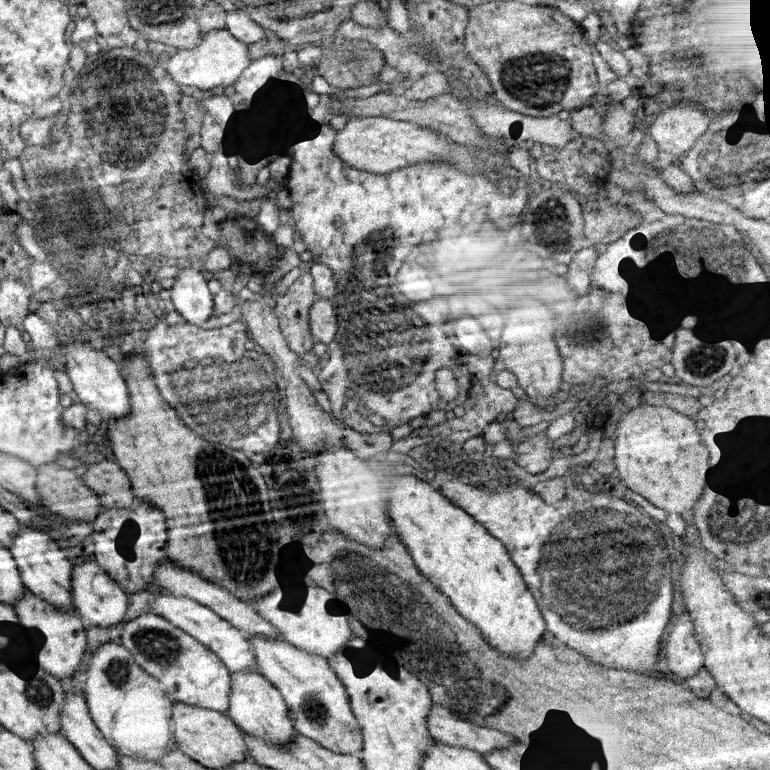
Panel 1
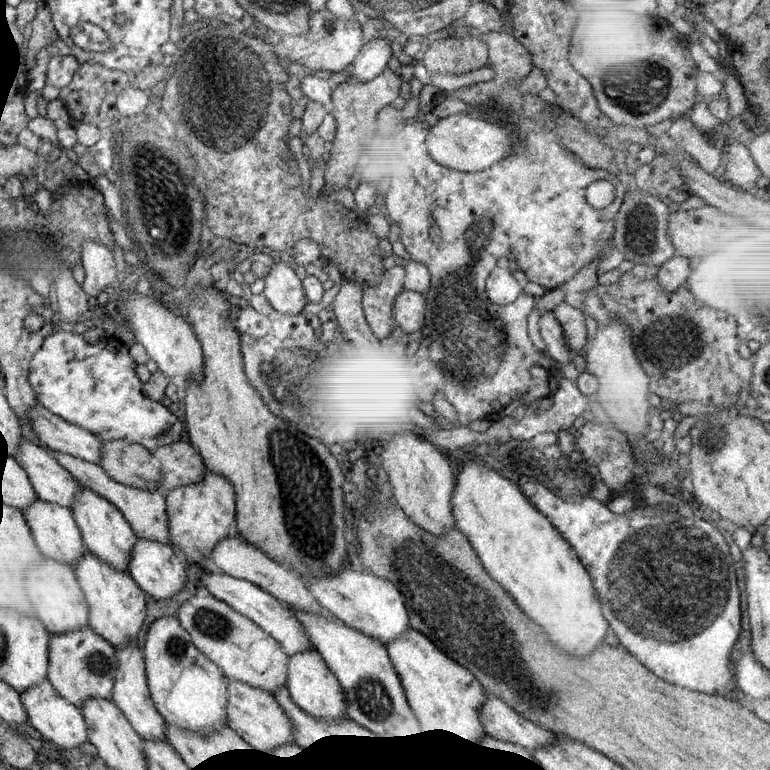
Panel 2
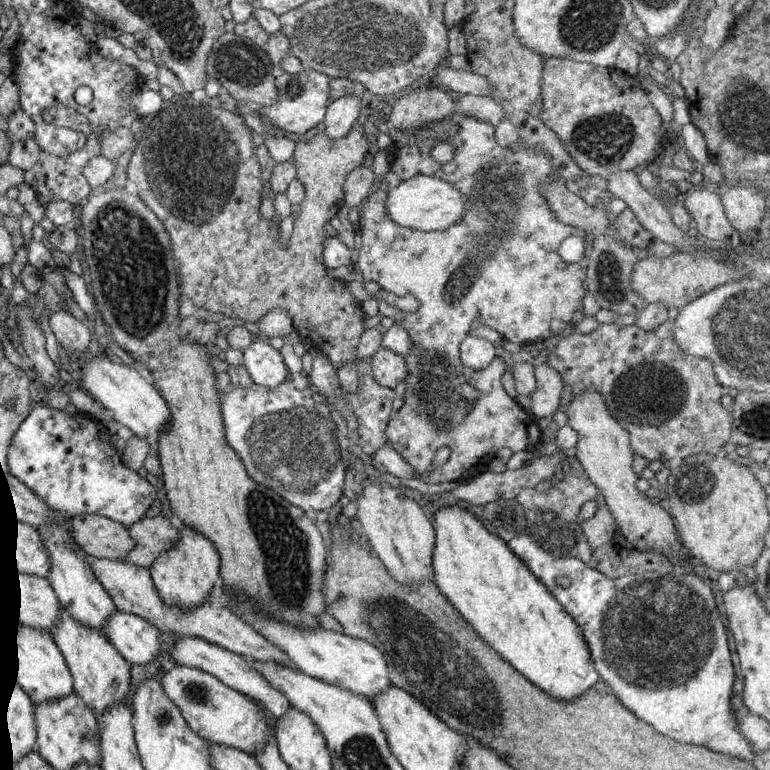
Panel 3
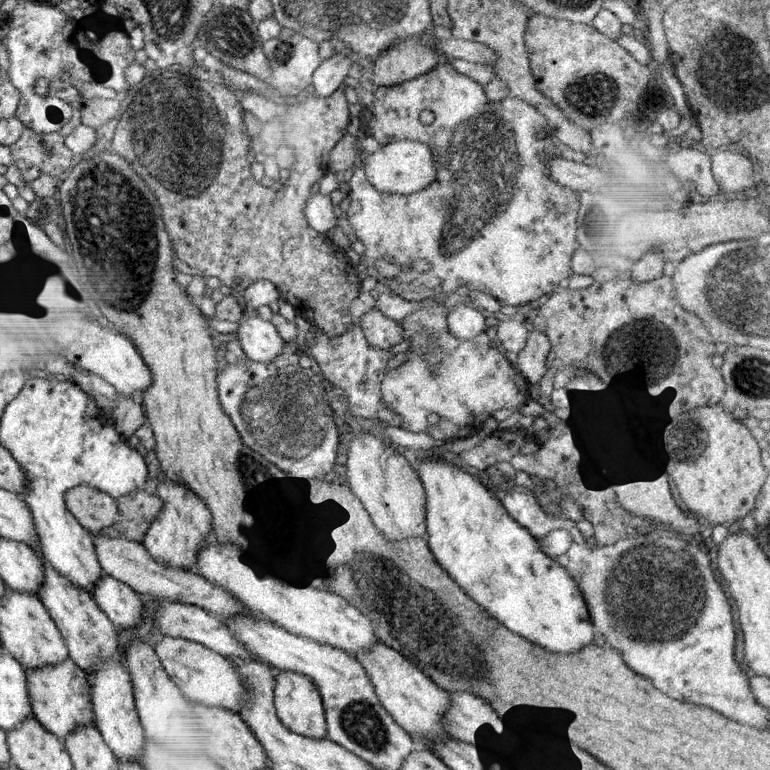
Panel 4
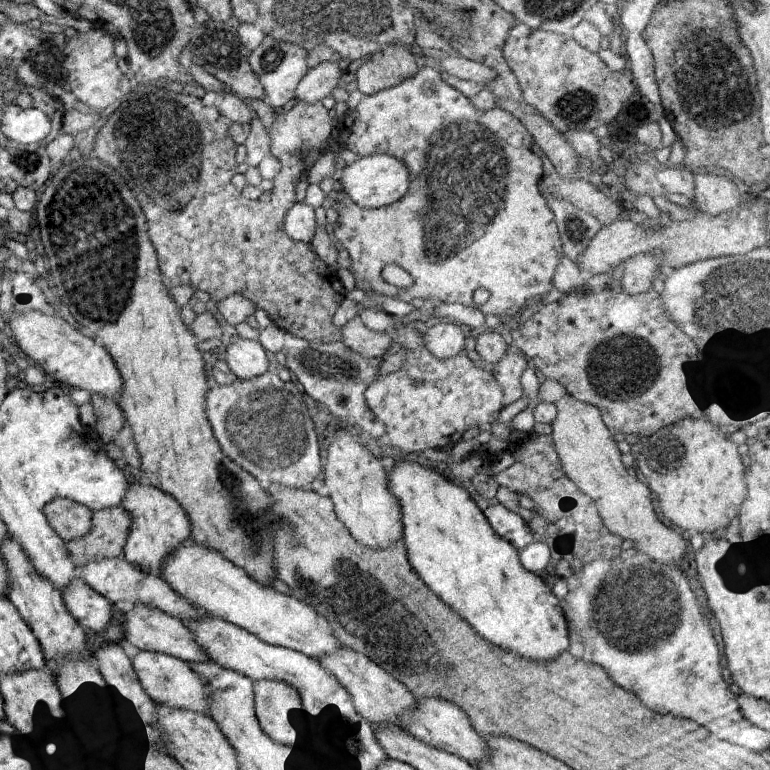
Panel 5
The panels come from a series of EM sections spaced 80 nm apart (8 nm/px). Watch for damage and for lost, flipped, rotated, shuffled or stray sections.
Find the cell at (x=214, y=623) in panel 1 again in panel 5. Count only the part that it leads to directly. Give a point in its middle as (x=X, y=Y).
(x=151, y=630)

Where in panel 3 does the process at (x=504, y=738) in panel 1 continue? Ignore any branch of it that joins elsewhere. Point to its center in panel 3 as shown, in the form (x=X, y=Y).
(x=483, y=768)

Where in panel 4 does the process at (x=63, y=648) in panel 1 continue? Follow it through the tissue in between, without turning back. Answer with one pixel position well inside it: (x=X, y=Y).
(x=91, y=638)

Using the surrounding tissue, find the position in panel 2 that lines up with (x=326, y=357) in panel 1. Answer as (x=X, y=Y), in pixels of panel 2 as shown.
(x=407, y=352)

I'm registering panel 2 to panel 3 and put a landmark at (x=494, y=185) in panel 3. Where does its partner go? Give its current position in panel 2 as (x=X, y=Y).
(x=527, y=127)

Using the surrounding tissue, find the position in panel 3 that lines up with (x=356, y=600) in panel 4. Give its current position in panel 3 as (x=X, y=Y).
(x=361, y=633)

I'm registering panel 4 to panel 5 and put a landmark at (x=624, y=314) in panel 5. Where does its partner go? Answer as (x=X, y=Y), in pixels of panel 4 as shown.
(x=644, y=299)

